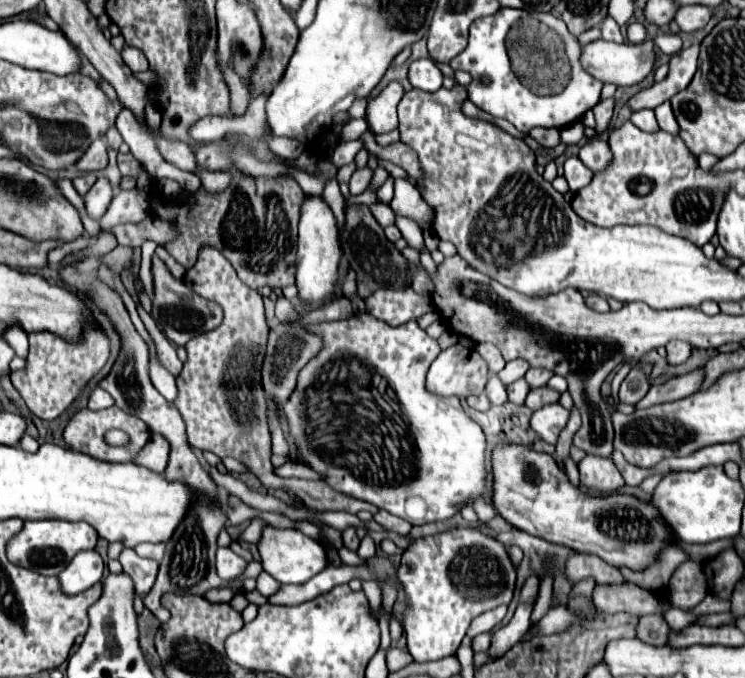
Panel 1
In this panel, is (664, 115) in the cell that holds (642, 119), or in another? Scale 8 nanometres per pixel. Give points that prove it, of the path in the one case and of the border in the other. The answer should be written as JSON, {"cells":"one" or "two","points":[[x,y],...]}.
{"cells":"two","points":[[654,110],[656,120],[660,128]]}

